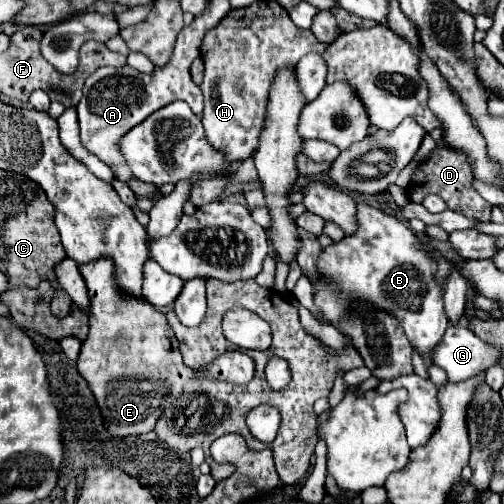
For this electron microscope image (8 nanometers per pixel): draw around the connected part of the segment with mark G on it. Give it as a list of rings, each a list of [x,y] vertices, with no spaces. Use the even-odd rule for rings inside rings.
[[[448,326],[444,338],[430,354],[430,360],[448,374],[450,382],[462,382],[488,370],[490,364],[498,364],[498,356],[500,352],[486,346],[470,328]]]

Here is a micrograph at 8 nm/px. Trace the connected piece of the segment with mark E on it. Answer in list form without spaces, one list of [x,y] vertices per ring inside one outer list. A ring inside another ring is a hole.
[[[98,258],[96,262],[88,262],[78,266],[80,274],[86,282],[88,296],[90,296],[90,332],[86,340],[82,342],[82,350],[78,356],[78,372],[86,378],[90,384],[90,390],[94,392],[98,406],[102,408],[102,416],[106,420],[106,426],[110,428],[112,436],[138,436],[152,432],[156,422],[160,420],[160,392],[168,392],[174,396],[180,396],[184,392],[186,382],[198,379],[201,373],[188,368],[182,362],[178,340],[174,336],[174,330],[170,328],[166,314],[156,310],[150,302],[138,296],[130,296],[120,292],[116,280],[114,280],[114,268],[112,258]]]

